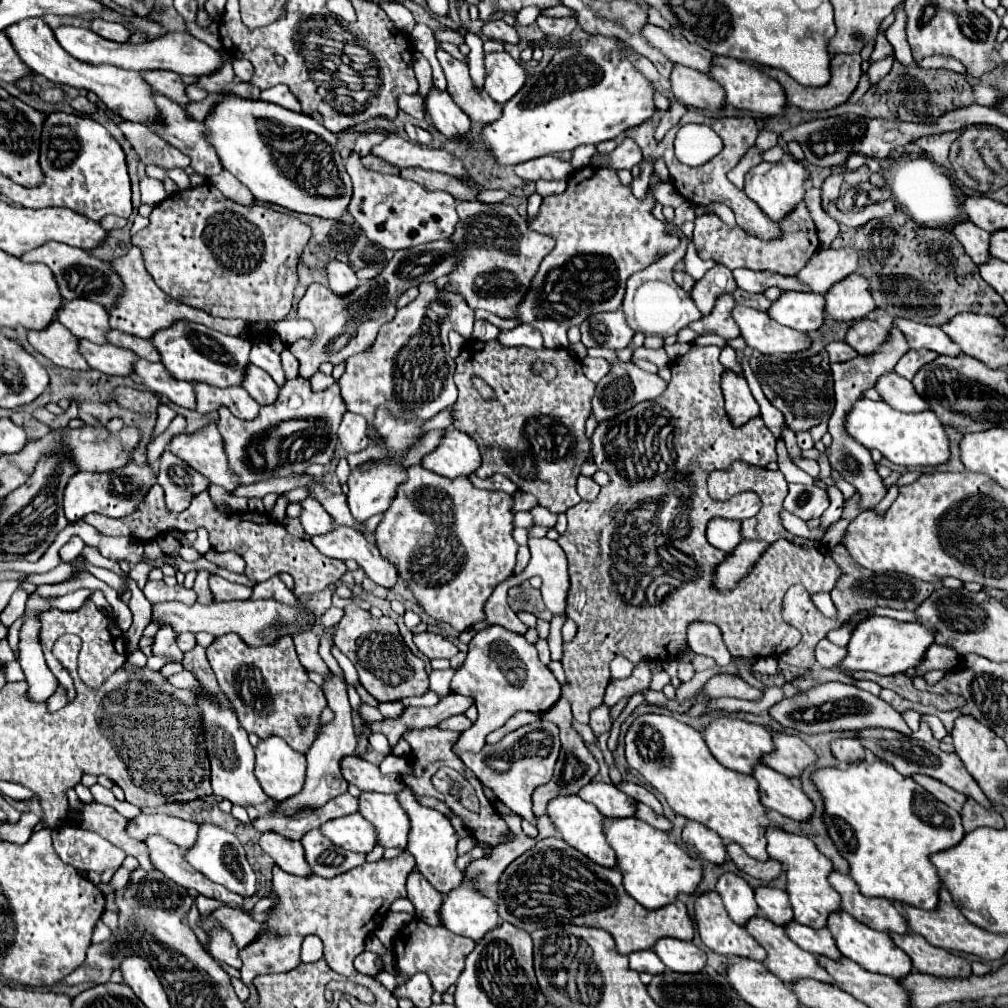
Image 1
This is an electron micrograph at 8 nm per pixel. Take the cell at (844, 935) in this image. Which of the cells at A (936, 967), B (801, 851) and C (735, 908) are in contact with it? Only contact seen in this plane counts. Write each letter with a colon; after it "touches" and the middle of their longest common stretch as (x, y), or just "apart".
A: touches (902, 950)
B: touches (830, 915)
C: apart

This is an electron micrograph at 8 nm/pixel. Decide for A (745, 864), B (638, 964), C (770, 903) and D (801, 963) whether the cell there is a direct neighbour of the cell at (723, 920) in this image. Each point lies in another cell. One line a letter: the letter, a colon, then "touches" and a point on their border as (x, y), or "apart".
A: apart
B: apart
C: apart
D: touches (758, 942)

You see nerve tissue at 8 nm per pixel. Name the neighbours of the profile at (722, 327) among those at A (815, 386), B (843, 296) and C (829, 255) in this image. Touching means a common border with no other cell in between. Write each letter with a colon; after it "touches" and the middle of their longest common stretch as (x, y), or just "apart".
A: apart
B: apart
C: apart

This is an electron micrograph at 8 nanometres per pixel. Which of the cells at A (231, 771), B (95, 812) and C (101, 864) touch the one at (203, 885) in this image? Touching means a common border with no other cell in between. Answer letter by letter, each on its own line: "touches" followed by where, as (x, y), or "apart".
A: apart
B: touches (149, 854)
C: apart

